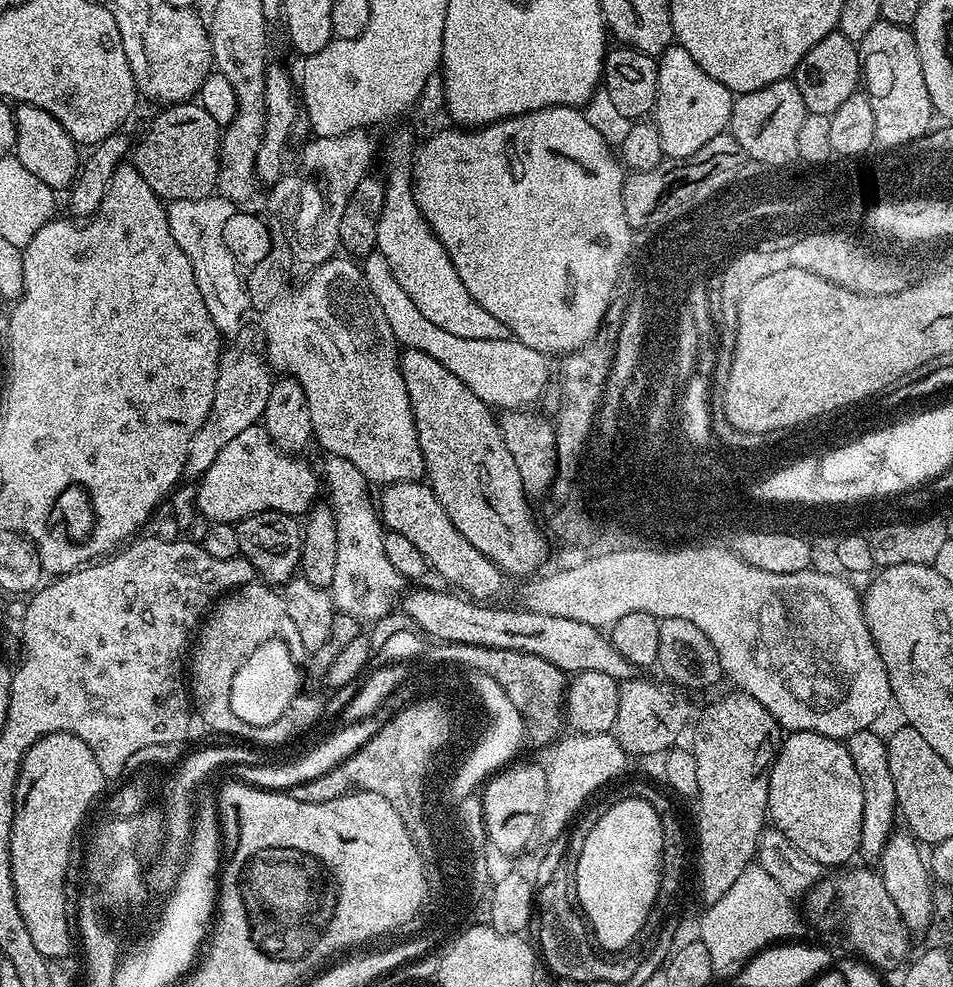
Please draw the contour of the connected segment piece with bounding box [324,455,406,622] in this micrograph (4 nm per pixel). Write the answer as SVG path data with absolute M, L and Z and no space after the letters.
M329 455L326 460L324 472L328 475L328 488L332 491L330 504L335 512L338 534L337 561L330 587L332 603L336 612L345 612L361 622L375 622L397 607L406 581L394 566L390 566L390 558L386 558L386 529L373 497L372 500L368 497L370 483L367 478L344 457Z

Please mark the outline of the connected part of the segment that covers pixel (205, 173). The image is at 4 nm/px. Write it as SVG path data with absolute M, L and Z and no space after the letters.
M199 102L167 105L135 145L134 163L138 174L146 178L146 186L165 202L205 200L216 192L221 135L222 126L206 114Z

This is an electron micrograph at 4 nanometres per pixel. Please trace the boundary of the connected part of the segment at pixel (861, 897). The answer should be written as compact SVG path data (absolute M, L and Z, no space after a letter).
M848 866L843 870L833 871L836 872L833 876L821 875L819 882L807 897L807 900L809 899L808 916L806 912L807 923L809 920L810 923L817 924L820 928L840 928L844 924L845 938L861 952L859 955L877 970L896 968L900 963L903 965L909 959L908 939L910 939L910 933L904 927L902 918L898 914L898 906L894 906L894 902L890 902L890 894L886 894L886 886L880 881L879 875L873 869L871 872L868 868L852 867Z

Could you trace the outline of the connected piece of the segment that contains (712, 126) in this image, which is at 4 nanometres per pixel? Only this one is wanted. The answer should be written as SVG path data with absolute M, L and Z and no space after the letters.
M679 46L667 48L658 57L658 94L654 123L662 138L662 150L669 160L681 160L706 146L710 138L725 135L732 113L733 92L718 78L710 78L690 54Z

